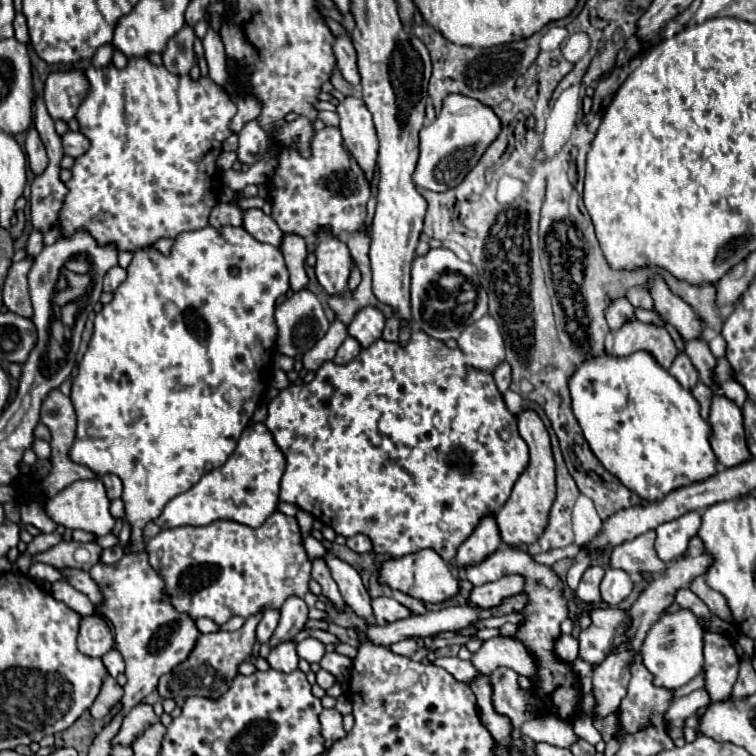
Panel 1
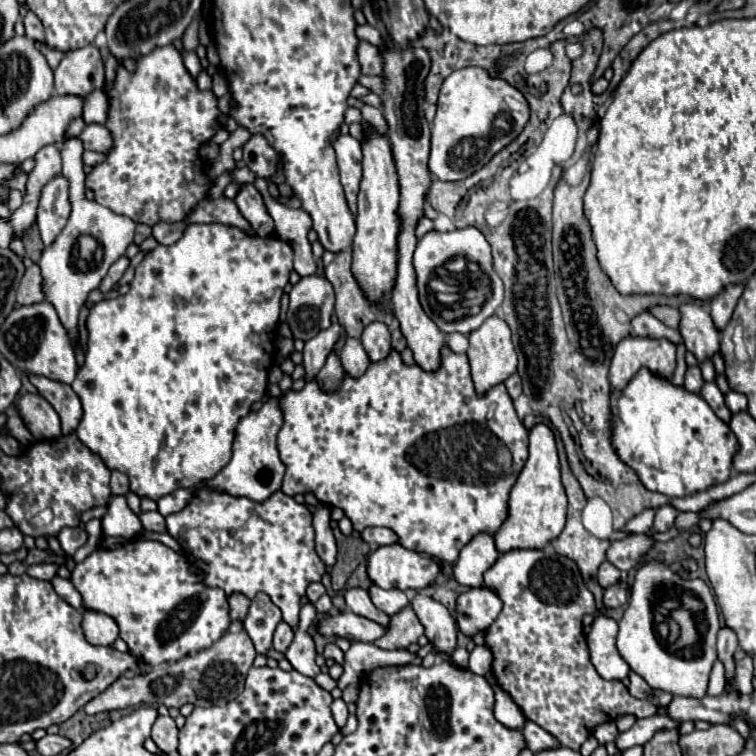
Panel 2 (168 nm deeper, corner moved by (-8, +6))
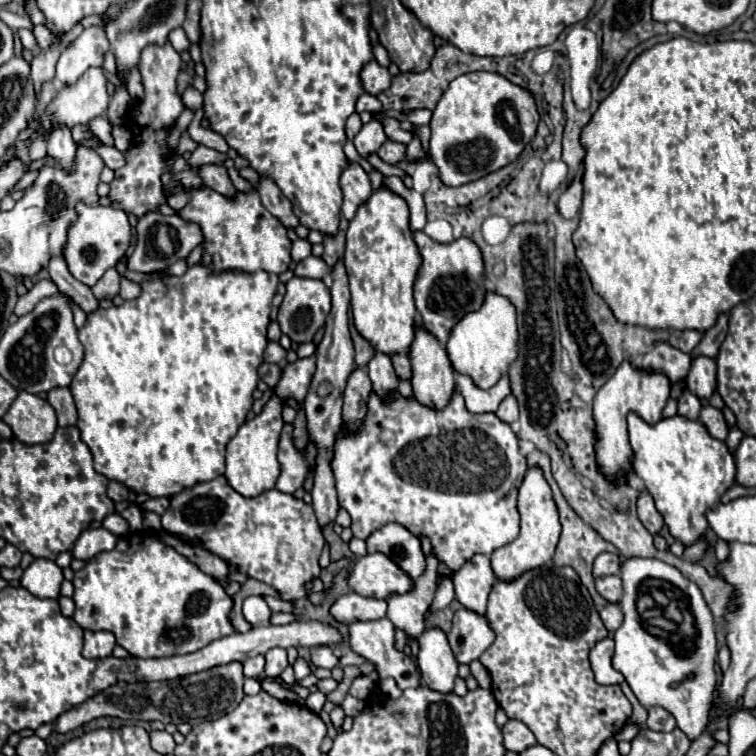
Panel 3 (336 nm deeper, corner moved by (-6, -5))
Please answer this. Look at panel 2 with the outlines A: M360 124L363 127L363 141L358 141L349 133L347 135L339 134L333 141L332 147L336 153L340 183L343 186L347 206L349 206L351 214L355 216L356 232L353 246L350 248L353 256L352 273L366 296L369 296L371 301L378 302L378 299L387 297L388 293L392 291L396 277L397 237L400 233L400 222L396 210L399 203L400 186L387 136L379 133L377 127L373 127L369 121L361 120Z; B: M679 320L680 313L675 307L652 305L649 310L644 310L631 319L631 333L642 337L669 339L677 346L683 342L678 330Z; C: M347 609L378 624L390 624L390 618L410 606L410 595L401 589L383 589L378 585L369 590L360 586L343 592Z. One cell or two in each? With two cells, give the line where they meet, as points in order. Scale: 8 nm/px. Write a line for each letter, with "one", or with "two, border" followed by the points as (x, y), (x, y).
A: two, border (360, 142), (361, 180), (357, 190), (356, 216)
B: two, border (647, 310), (666, 326), (677, 329)
C: two, border (368, 590), (370, 600), (389, 618)

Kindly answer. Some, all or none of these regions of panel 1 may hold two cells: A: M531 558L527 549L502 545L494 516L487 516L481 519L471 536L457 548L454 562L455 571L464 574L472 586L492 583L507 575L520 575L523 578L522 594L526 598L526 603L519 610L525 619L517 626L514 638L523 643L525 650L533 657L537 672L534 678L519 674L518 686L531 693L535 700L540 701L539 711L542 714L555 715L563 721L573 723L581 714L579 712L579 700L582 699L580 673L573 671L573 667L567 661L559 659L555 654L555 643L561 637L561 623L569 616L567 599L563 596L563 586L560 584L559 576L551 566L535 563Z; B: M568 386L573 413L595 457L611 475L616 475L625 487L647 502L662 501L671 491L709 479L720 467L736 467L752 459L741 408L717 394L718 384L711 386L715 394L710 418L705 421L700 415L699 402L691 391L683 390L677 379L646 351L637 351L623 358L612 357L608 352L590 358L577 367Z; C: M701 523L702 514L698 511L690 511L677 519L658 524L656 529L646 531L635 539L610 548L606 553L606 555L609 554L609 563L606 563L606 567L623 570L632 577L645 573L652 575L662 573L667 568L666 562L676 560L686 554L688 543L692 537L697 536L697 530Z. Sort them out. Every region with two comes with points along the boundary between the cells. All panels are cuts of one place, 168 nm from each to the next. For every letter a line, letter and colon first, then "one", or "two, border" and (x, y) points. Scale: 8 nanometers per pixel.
A: two, border (501, 545), (481, 562), (468, 566), (464, 573)
B: two, border (708, 421), (711, 429), (709, 442), (719, 467)
C: two, border (654, 529), (656, 536), (653, 547), (656, 554), (665, 562)

